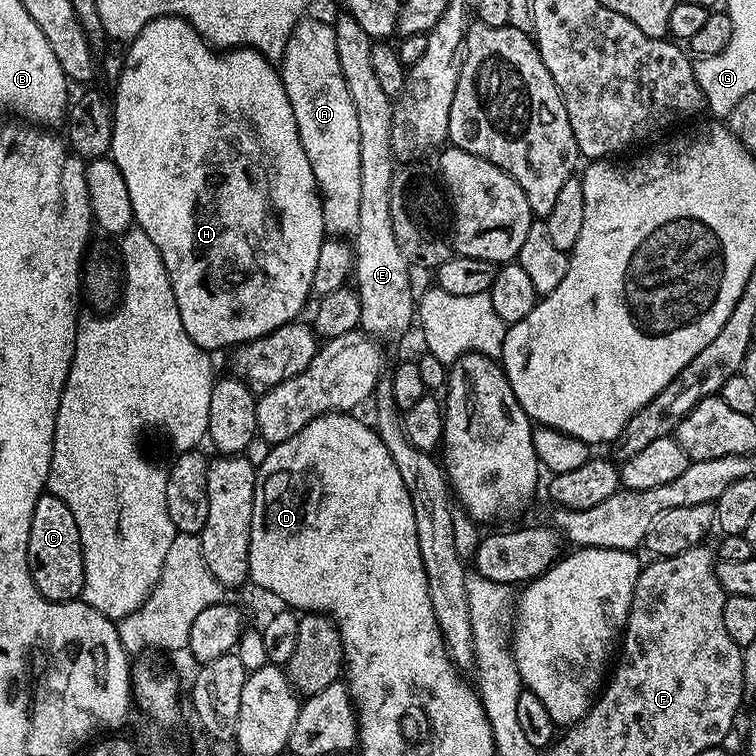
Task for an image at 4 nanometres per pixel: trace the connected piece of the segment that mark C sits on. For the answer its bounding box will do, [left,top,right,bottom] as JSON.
[28,494,84,602]

